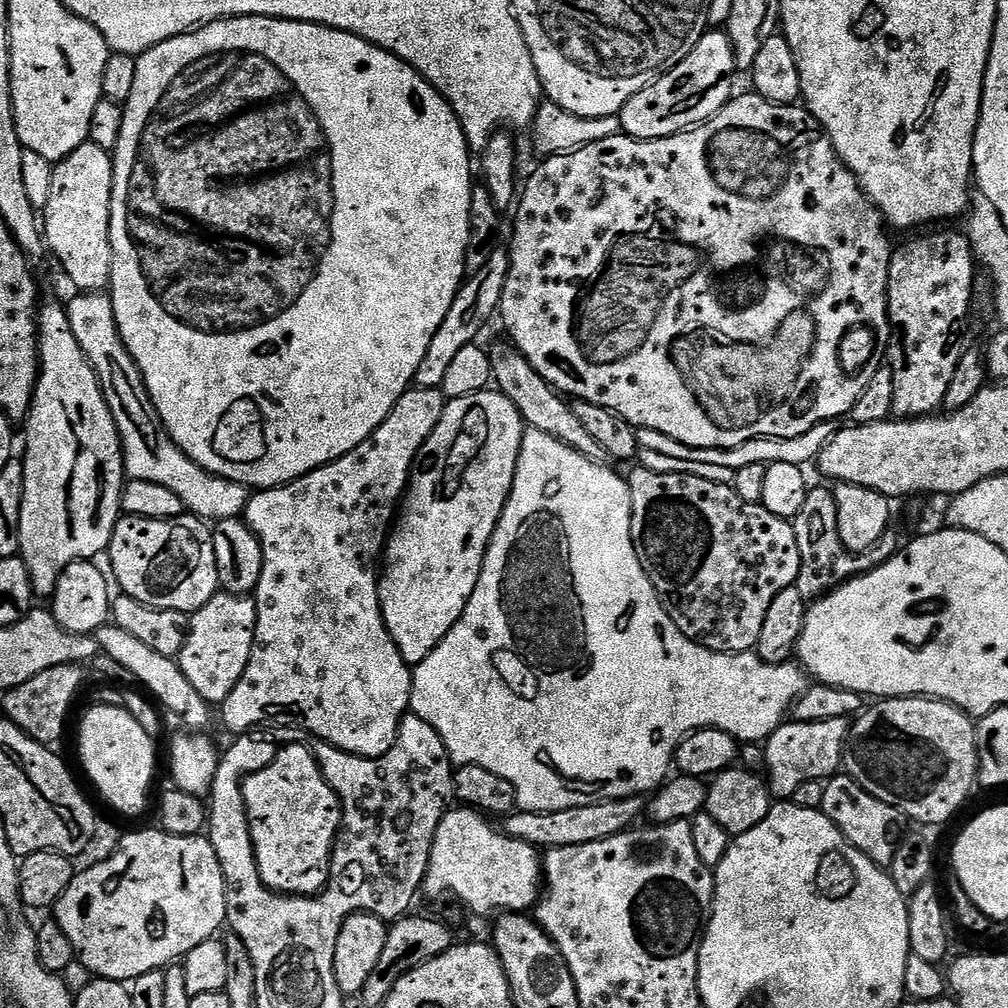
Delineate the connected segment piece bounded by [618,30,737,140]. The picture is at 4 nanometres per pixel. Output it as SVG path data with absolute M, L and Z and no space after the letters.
M709 30L705 32L704 36L698 42L698 46L694 46L694 50L690 50L690 54L686 58L682 58L682 62L678 62L678 66L674 66L670 69L665 76L659 76L656 81L650 86L646 86L638 94L634 94L632 97L624 103L624 108L618 114L621 120L622 132L625 136L632 136L636 140L657 140L658 138L666 138L667 136L673 136L679 132L687 132L690 128L695 128L697 124L703 124L704 121L712 119L712 117L719 114L723 108L726 107L729 100L734 95L734 89L732 89L732 79L736 76L736 52L734 43L728 36L727 31L724 30Z

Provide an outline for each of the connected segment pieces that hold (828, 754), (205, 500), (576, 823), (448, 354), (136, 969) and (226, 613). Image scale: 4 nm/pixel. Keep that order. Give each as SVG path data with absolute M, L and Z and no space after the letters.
M826 718L826 722L798 722L792 720L785 722L780 727L775 728L772 735L768 737L763 745L764 759L763 767L768 767L766 771L766 783L769 792L777 801L787 801L802 786L811 780L827 781L841 771L844 759L844 746L848 743L848 730L850 724L848 720L842 718Z
M85 292L73 295L73 297L73 300L67 301L66 304L70 318L70 330L74 330L74 334L78 338L78 346L82 346L90 366L95 370L96 377L100 380L100 389L104 391L104 397L110 406L110 414L114 418L116 429L120 435L120 445L124 447L124 470L127 479L158 482L158 486L166 486L166 490L174 490L174 494L178 494L178 498L182 498L185 509L191 515L205 522L243 517L244 509L248 507L250 499L249 489L245 488L243 484L230 482L226 478L214 475L213 472L207 472L177 446L174 438L170 438L170 434L146 390L144 375L138 370L134 358L122 342L118 322L114 318L111 295L104 292Z
M644 796L618 798L606 802L594 802L590 806L574 806L570 810L553 812L525 812L517 810L502 820L503 831L515 840L532 844L538 850L561 848L562 846L586 846L586 842L602 842L619 832L629 831L637 823L639 816L646 812Z
M497 250L493 252L490 262L486 262L486 266L482 266L482 270L471 273L465 279L442 326L438 326L438 330L430 342L430 350L426 350L426 358L422 358L422 366L418 366L414 380L419 387L440 388L446 378L446 369L453 364L454 357L466 346L477 343L476 335L487 326L491 316L497 315L507 277L508 252Z
M156 826L145 832L132 832L121 838L113 856L98 861L85 872L77 871L55 906L54 919L62 926L66 938L70 938L77 961L88 967L93 977L127 982L142 974L167 969L225 927L226 886L218 854L214 854L214 846L204 834L175 836Z
M220 590L188 621L186 646L182 646L178 663L186 682L198 690L198 694L210 706L223 705L226 698L242 682L246 666L250 662L252 647L256 641L256 601L251 595L235 596Z

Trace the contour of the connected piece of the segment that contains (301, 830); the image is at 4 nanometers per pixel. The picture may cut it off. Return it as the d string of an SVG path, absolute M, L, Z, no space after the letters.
M307 744L295 745L294 752L296 752L296 760L278 758L270 766L266 766L266 770L258 770L244 780L243 786L246 810L248 811L248 825L250 826L252 845L254 846L256 865L258 866L261 882L266 887L271 888L273 892L279 892L285 896L315 896L323 892L332 874L332 850L336 847L336 835L340 833L340 799L336 797L336 791L332 789L328 779L322 774L322 770L318 766L314 754L308 749Z

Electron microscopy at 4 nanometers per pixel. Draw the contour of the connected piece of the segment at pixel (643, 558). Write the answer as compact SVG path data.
M636 466L632 473L627 473L628 489L632 495L632 541L634 550L670 618L694 643L715 652L751 652L756 647L758 638L762 634L762 625L766 623L766 614L770 611L770 602L778 598L782 590L793 587L800 569L800 555L798 554L798 538L794 534L791 523L766 510L763 504L751 504L736 493L735 487L725 484L719 479L707 480L701 476L691 476L685 472L655 472L643 466Z

